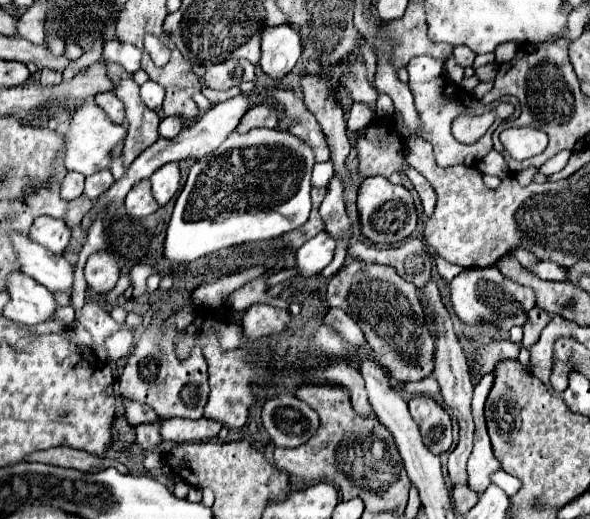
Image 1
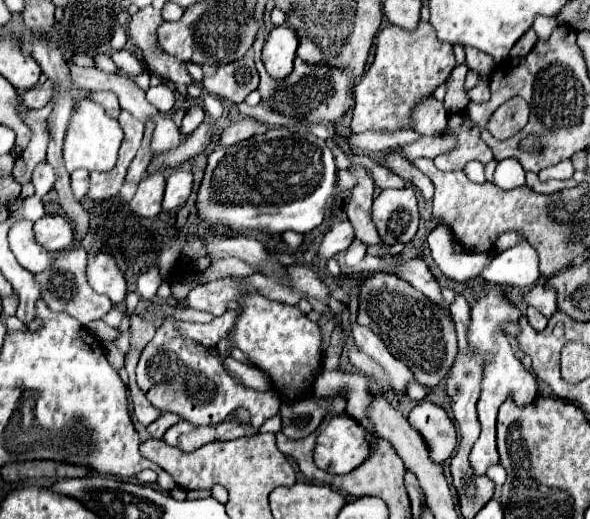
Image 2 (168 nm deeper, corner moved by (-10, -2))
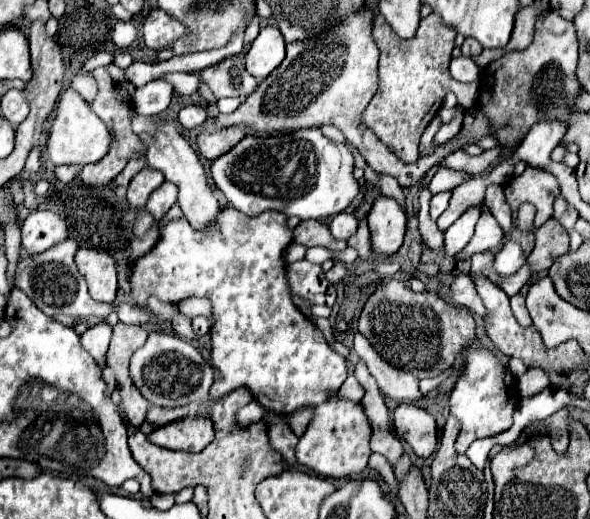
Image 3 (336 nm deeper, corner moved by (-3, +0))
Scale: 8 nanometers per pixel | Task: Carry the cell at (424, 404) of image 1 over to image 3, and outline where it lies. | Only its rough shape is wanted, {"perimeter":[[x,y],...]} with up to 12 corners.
{"perimeter":[[417,405],[393,411],[397,437],[427,459],[437,445],[435,419]]}

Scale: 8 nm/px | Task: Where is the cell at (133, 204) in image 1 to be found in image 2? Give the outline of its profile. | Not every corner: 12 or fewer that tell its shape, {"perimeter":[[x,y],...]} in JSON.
{"perimeter":[[148,173],[130,201],[140,217],[156,217],[166,187],[164,173]]}

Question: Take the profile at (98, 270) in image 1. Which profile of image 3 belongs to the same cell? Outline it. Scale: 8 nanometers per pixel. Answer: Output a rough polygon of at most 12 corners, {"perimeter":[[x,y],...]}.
{"perimeter":[[79,249],[75,263],[95,301],[113,303],[117,269],[105,251]]}

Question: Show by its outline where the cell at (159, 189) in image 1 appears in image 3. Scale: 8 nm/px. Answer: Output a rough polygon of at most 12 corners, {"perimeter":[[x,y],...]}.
{"perimeter":[[165,181],[145,209],[159,221],[177,203],[177,185]]}

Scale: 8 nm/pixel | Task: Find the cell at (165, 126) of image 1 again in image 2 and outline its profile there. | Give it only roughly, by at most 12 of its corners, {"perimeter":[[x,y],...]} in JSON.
{"perimeter":[[198,105],[190,107],[180,127],[190,135],[204,123],[206,113]]}

